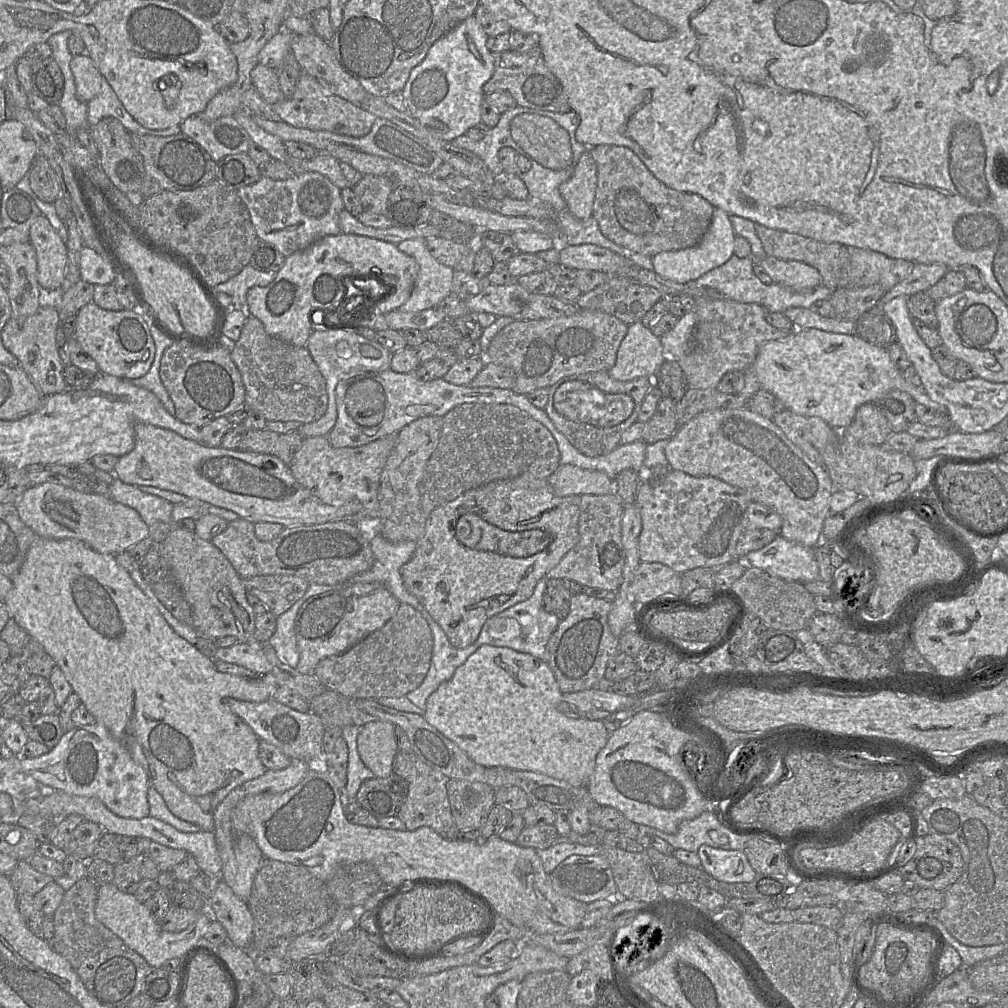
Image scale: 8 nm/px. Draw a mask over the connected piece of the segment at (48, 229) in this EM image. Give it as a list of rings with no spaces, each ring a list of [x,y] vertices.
[[[40,214],[29,230],[37,258],[37,278],[43,291],[61,291],[67,264],[67,247],[49,220]]]

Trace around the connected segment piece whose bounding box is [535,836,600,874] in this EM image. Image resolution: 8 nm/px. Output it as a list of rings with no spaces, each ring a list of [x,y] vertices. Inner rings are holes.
[[[559,836],[557,841],[546,849],[535,849],[544,870],[550,874],[562,861],[571,855],[599,855],[600,844],[582,845],[570,842],[567,837]]]

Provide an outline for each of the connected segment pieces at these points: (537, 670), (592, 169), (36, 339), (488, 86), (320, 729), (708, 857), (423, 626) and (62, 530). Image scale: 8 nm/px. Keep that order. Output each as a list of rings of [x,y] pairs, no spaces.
[[[483,644],[456,669],[450,680],[441,683],[428,697],[423,717],[444,736],[455,742],[462,751],[479,765],[538,772],[555,779],[566,781],[575,787],[588,787],[590,777],[594,773],[596,757],[607,744],[609,733],[601,720],[589,720],[588,718],[573,719],[561,713],[558,705],[562,701],[562,695],[563,693],[548,663],[529,653],[519,652],[512,648]]]
[[[588,148],[576,164],[572,176],[559,186],[567,210],[576,218],[587,220],[593,216],[597,187],[597,165]]]
[[[40,306],[35,314],[27,317],[23,323],[10,318],[5,324],[1,338],[5,348],[19,361],[42,396],[49,396],[67,390],[63,376],[64,365],[56,343],[56,330],[59,327],[59,312],[55,306]]]
[[[538,46],[524,53],[507,50],[493,52],[492,55],[494,72],[492,77],[483,85],[484,94],[494,91],[507,91],[517,104],[522,107],[557,113],[571,111],[567,94],[560,81],[547,68]]]
[[[224,697],[221,703],[242,719],[260,740],[276,746],[291,759],[308,762],[309,770],[327,771],[326,761],[322,757],[324,725],[318,715],[299,712],[272,698],[263,702],[248,702]]]
[[[702,845],[698,849],[701,867],[713,878],[726,883],[754,880],[755,870],[741,850],[725,850]]]
[[[400,603],[394,616],[346,652],[322,659],[313,674],[327,688],[348,699],[401,697],[424,680],[432,658],[433,636],[422,614]]]
[[[46,482],[30,486],[15,503],[22,522],[38,537],[74,538],[103,554],[119,554],[149,536],[149,526],[133,508],[114,501],[109,495],[82,493]]]

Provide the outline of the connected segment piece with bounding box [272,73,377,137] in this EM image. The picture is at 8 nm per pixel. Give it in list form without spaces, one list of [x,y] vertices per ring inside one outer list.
[[[306,73],[299,76],[296,89],[290,98],[282,98],[272,106],[277,118],[291,126],[315,131],[330,131],[351,137],[367,135],[377,119],[362,106],[332,94],[316,78]]]

